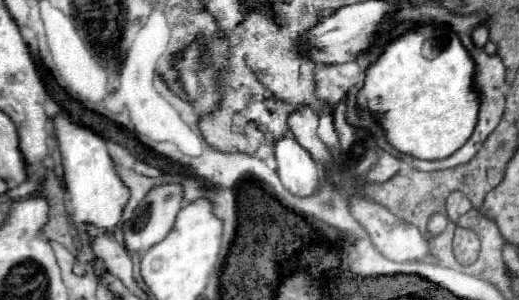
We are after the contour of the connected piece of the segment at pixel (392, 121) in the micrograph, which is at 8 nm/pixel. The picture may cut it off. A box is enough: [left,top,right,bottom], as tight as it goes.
[357,24,481,160]

